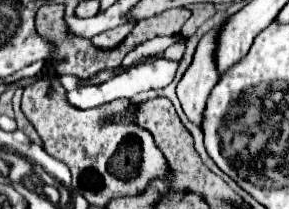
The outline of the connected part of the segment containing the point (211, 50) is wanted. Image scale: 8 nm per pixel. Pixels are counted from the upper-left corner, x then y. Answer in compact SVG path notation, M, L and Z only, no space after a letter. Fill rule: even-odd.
M221 25L213 27L209 33L203 35L191 67L185 71L183 79L177 85L177 97L183 105L183 111L195 125L201 125L205 101L219 79L219 71L215 67L215 47L219 33Z

